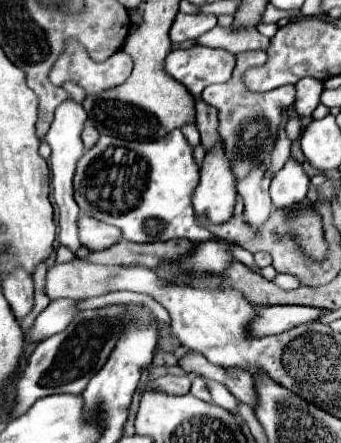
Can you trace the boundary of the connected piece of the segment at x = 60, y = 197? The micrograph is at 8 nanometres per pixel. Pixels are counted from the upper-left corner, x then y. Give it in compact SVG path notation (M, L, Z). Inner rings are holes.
M64 101L58 109L56 109L56 117L50 125L50 131L46 133L46 143L50 145L52 149L52 155L50 155L50 171L52 171L52 187L54 187L54 201L58 203L58 209L60 209L60 233L58 233L58 241L60 245L68 247L70 251L78 251L80 243L78 243L78 215L80 215L80 209L72 197L72 177L74 177L74 169L76 169L76 161L82 157L84 153L84 145L82 145L82 139L80 139L80 133L82 133L82 127L84 127L84 121L86 121L86 111L82 109L80 103L76 101Z

